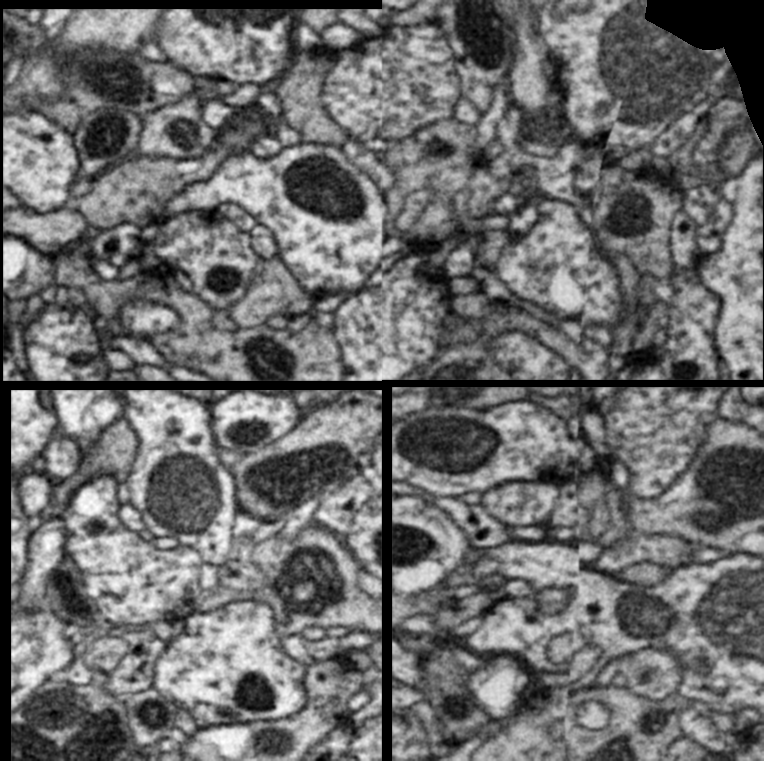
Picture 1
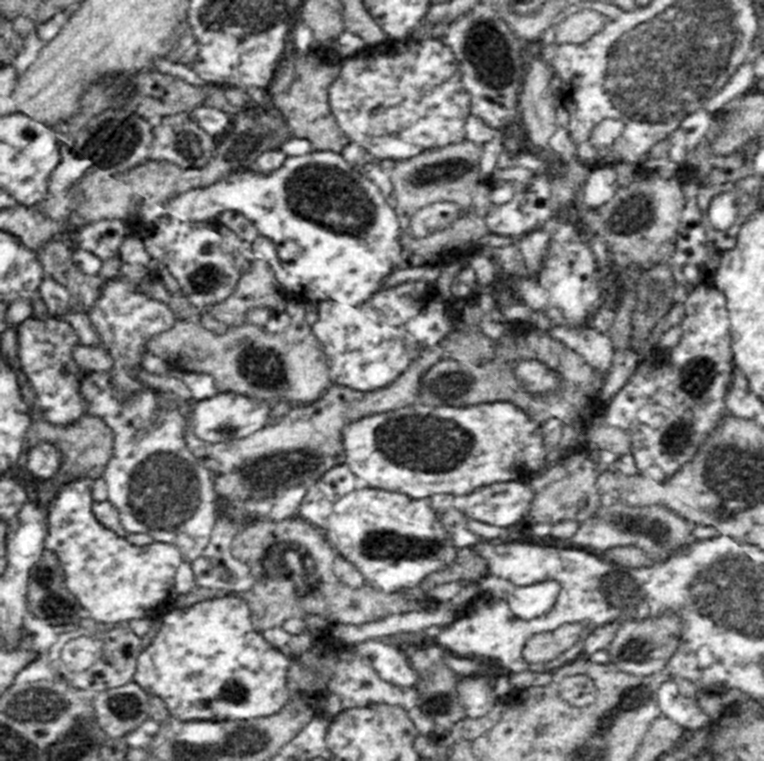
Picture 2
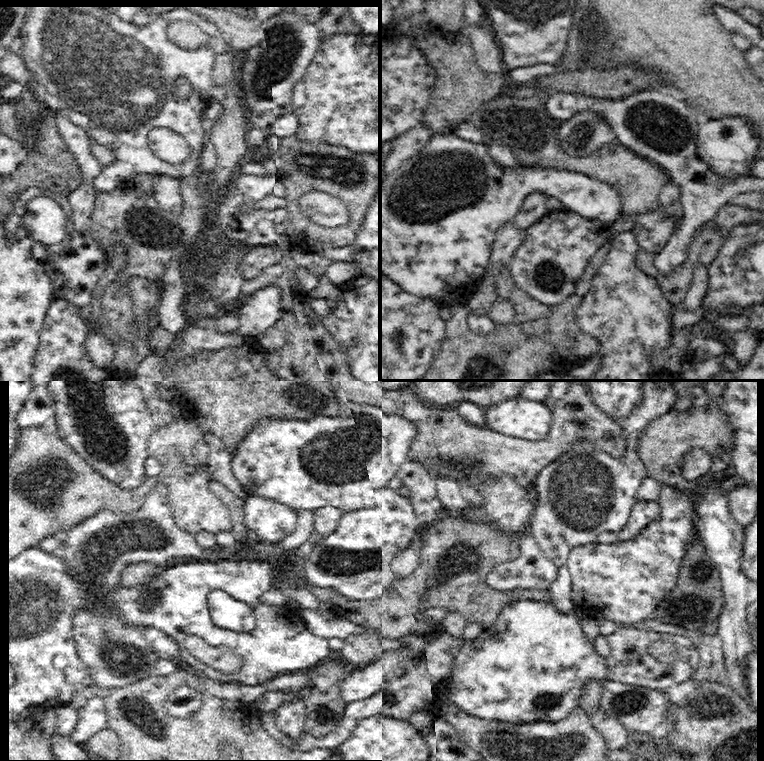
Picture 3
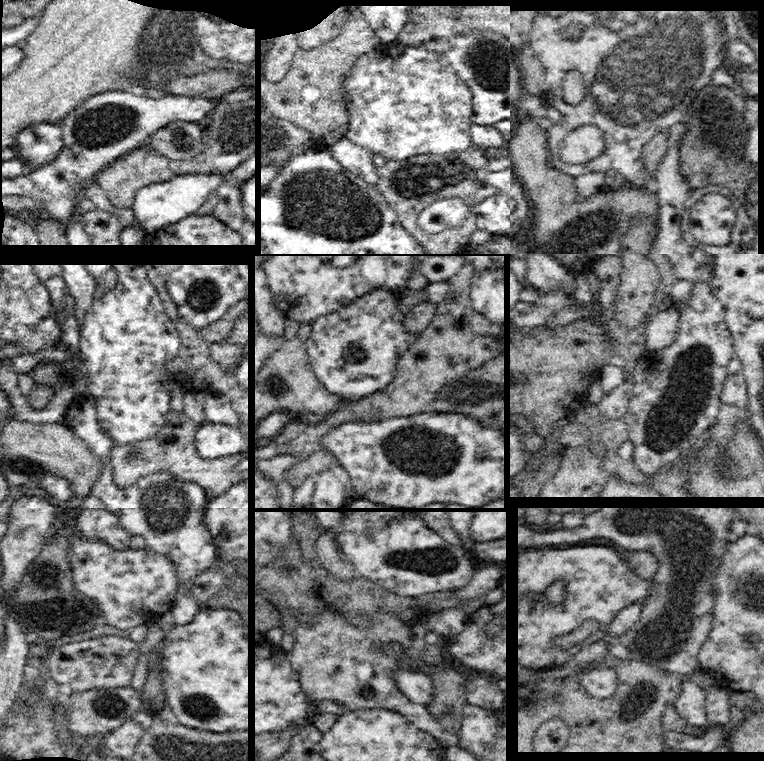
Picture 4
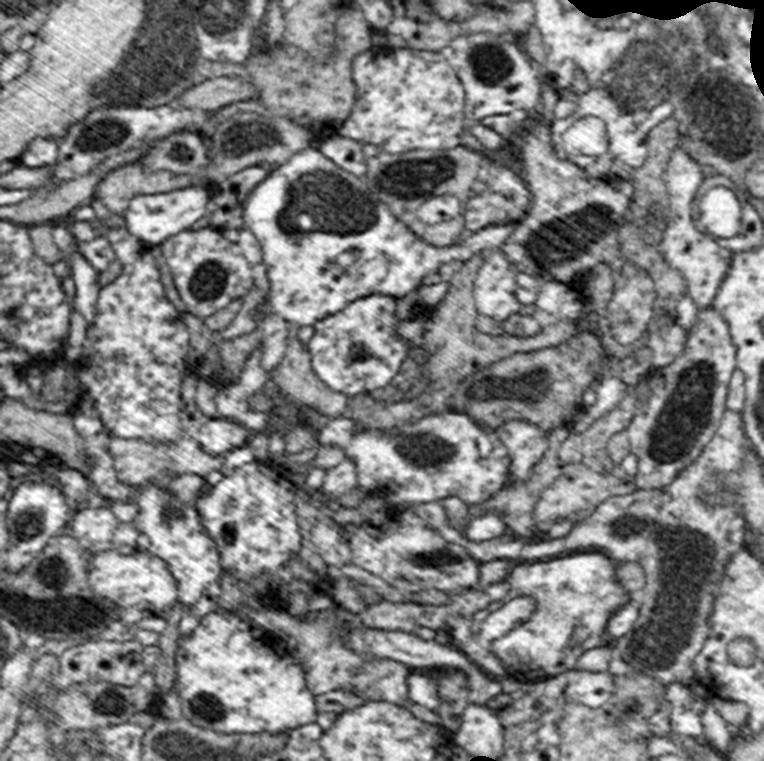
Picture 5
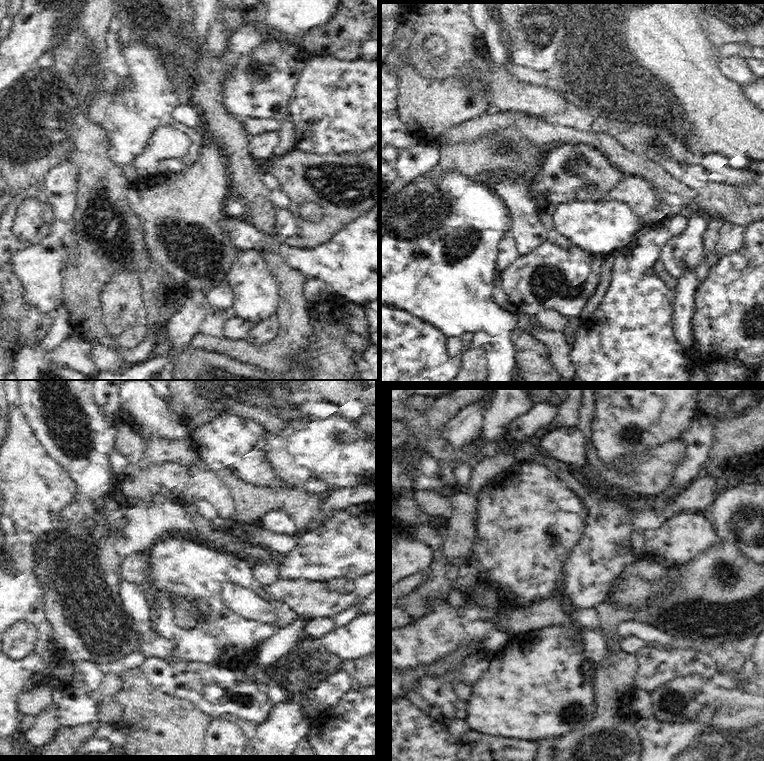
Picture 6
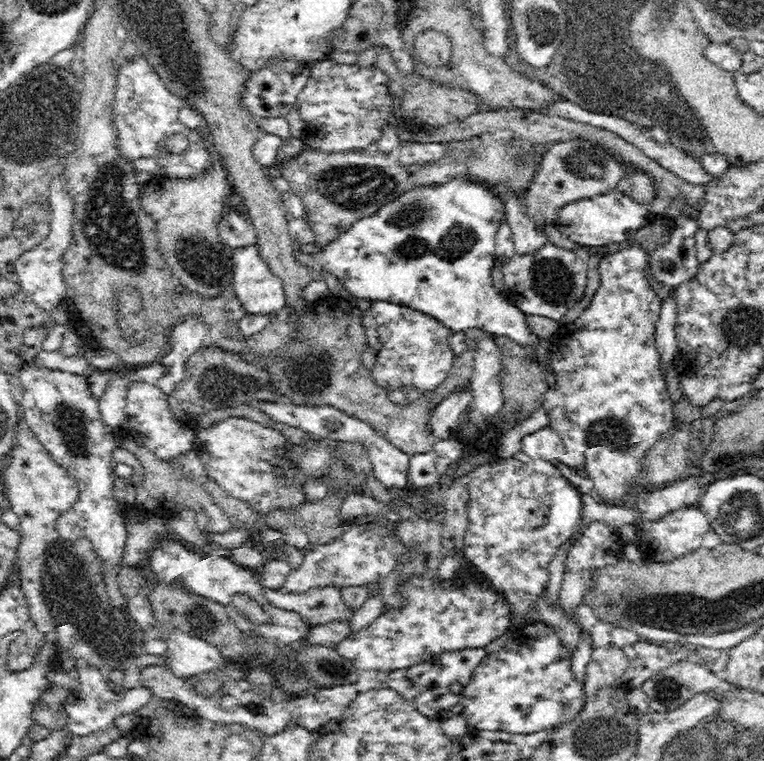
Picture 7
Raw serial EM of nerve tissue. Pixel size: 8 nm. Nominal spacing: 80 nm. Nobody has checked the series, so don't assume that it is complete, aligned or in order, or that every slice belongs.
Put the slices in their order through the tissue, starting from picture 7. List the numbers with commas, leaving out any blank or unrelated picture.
7, 6, 5, 4, 3, 2, 1

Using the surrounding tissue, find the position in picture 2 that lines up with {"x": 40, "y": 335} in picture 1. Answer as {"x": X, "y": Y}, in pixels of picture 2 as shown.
{"x": 27, "y": 331}

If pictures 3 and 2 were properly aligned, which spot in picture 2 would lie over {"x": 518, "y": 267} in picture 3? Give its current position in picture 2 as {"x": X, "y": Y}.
{"x": 234, "y": 271}

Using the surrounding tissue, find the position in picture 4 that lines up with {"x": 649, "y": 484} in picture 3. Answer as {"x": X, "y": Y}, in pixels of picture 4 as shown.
{"x": 97, "y": 502}

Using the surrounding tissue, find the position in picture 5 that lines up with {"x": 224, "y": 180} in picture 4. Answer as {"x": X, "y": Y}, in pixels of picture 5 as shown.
{"x": 223, "y": 189}

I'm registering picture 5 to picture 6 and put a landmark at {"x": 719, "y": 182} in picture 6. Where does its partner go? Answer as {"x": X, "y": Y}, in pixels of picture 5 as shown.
{"x": 51, "y": 183}

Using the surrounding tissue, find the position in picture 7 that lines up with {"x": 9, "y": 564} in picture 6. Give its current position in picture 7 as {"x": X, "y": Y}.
{"x": 16, "y": 569}

